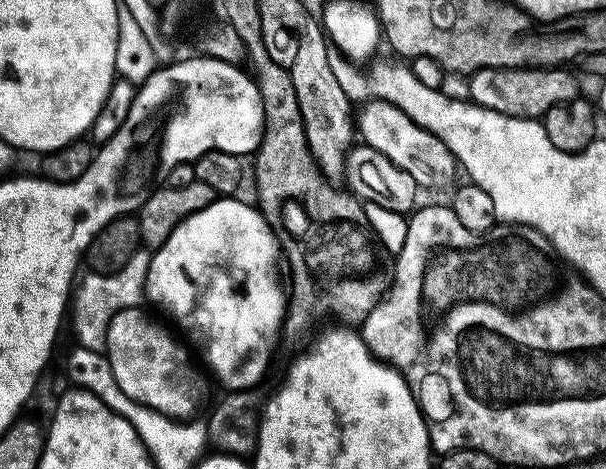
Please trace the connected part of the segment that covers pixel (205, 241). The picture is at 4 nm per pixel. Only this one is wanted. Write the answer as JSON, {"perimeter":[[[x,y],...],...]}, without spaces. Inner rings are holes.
{"perimeter":[[[233,195],[218,196],[203,211],[195,211],[149,258],[145,297],[162,305],[177,320],[177,325],[189,337],[205,348],[205,357],[213,373],[229,391],[249,391],[265,377],[277,336],[283,333],[286,317],[287,289],[281,286],[283,256],[281,242],[274,226],[256,204],[236,201]]]}

